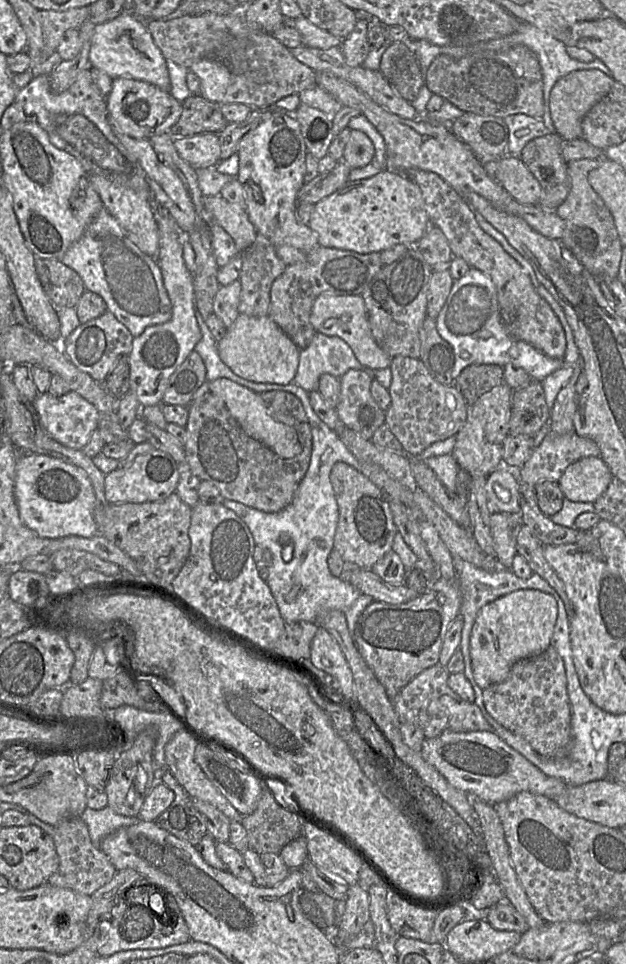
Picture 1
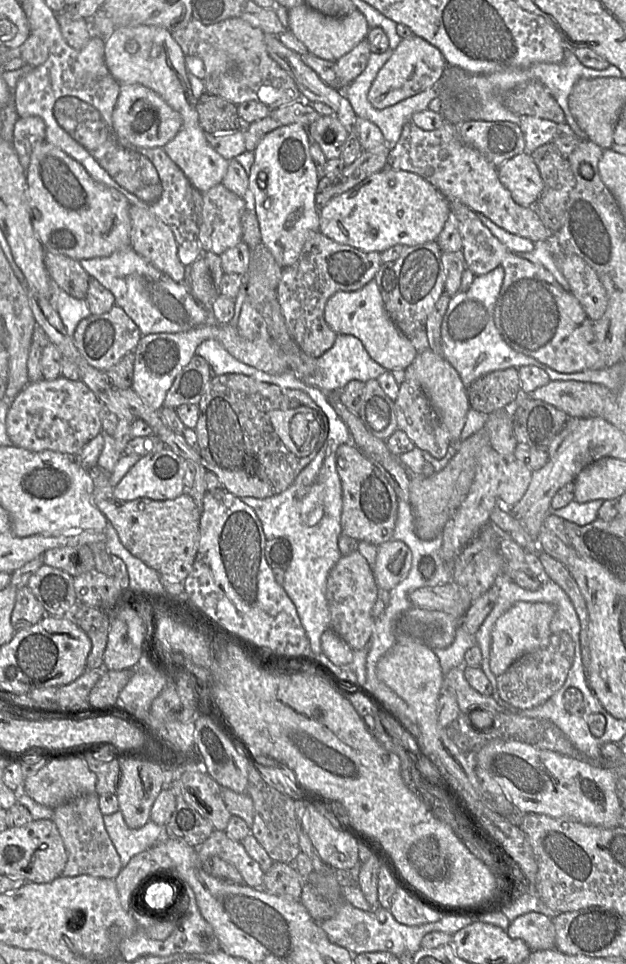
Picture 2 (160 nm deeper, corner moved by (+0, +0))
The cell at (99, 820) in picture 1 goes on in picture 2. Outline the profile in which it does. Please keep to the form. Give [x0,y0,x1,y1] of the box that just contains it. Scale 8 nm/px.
[104,810,164,867]

